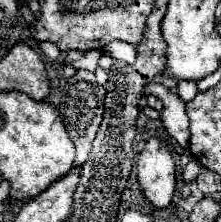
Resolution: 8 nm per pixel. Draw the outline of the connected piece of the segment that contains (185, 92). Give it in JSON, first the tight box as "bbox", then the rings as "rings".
{"bbox":[177,80,197,102],"rings":[[[181,80],[177,86],[177,94],[181,96],[183,102],[189,102],[197,94],[197,82],[193,80]]]}

